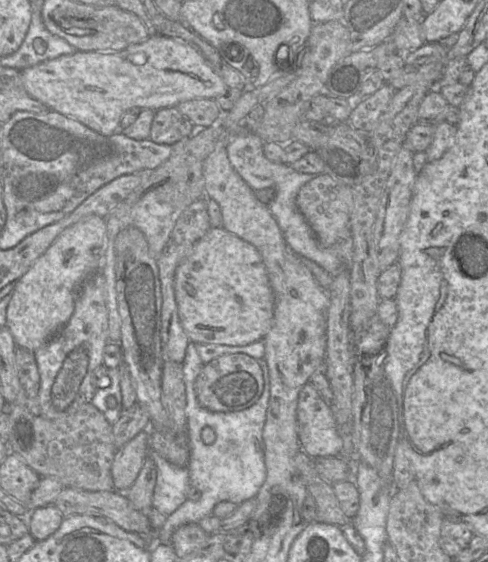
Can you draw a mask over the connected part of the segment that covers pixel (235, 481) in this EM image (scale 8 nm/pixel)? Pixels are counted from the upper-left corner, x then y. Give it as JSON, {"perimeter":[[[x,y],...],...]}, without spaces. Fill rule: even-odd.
{"perimeter":[[[190,342],[184,361],[182,362],[185,392],[189,466],[177,467],[155,450],[148,448],[150,457],[157,469],[156,484],[153,491],[152,507],[167,516],[163,527],[156,532],[156,541],[163,545],[170,545],[175,530],[187,523],[197,523],[212,514],[216,504],[222,501],[240,505],[242,502],[254,498],[266,479],[264,462],[263,427],[270,397],[270,379],[266,360],[257,359],[263,373],[264,389],[255,404],[234,412],[212,412],[202,407],[194,389],[194,384],[204,363],[197,352],[195,342]],[[205,427],[213,429],[216,438],[212,444],[205,444],[201,432]],[[195,487],[201,492],[198,500],[188,499],[188,490]]]}

